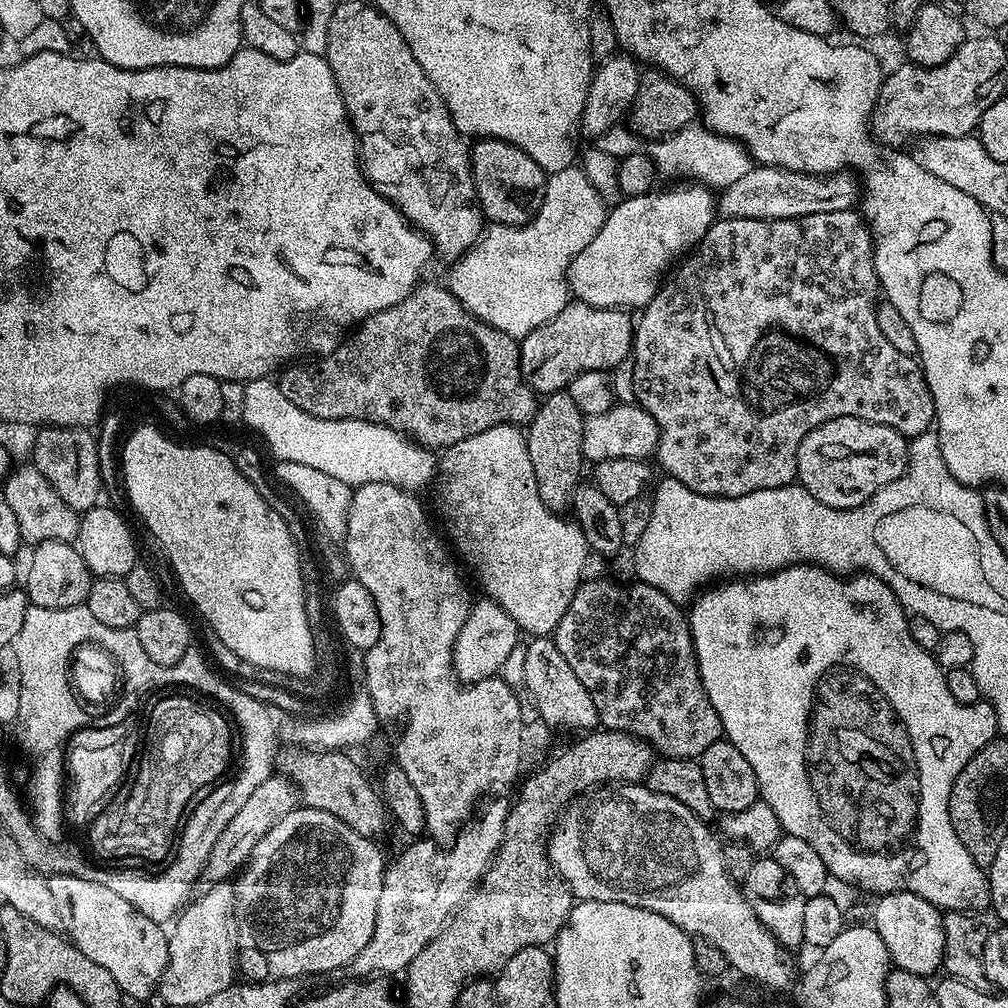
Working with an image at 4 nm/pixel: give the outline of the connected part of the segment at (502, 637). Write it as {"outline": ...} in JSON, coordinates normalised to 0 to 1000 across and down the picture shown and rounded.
{"outline":[[[476,593],[469,598],[466,609],[462,613],[462,621],[454,629],[448,650],[448,664],[452,666],[452,674],[457,679],[473,679],[485,675],[497,666],[506,647],[518,635],[518,628],[510,613],[494,601],[494,597]]]}

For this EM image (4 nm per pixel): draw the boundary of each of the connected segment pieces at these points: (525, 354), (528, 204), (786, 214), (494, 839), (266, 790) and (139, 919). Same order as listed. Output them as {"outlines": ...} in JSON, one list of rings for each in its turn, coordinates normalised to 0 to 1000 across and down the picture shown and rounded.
{"outlines":[[[[565,300],[549,317],[534,323],[525,333],[515,338],[516,370],[521,379],[533,391],[555,389],[563,386],[566,377],[573,371],[593,367],[603,369],[611,365],[619,356],[627,353],[627,338],[629,336],[629,317],[622,309],[613,306],[590,306],[584,302]]],[[[473,138],[466,147],[468,180],[472,186],[472,199],[481,219],[502,224],[526,221],[536,207],[536,195],[542,172],[522,149],[514,149],[506,141]]],[[[747,165],[728,185],[712,194],[715,215],[779,218],[827,208],[848,207],[855,193],[855,183],[844,170],[826,171],[824,175],[807,175],[804,171],[781,171],[779,167]]],[[[487,794],[479,799],[480,807],[478,802],[475,809],[465,813],[464,816],[456,822],[447,839],[438,839],[428,831],[413,831],[406,836],[409,838],[390,857],[388,854],[382,860],[379,888],[375,891],[375,911],[371,915],[371,927],[367,935],[363,935],[359,946],[355,946],[355,950],[351,950],[347,958],[350,969],[389,970],[392,964],[400,965],[407,958],[407,954],[411,954],[411,950],[415,950],[415,946],[419,946],[419,942],[427,938],[427,935],[442,920],[461,893],[472,884],[472,878],[482,867],[488,852],[492,850],[492,844],[496,841],[500,816],[506,801],[504,794]]],[[[271,768],[268,772],[264,772],[264,776],[259,776],[250,785],[248,792],[244,792],[240,804],[236,804],[236,808],[232,808],[232,812],[224,815],[224,823],[216,827],[216,835],[212,835],[212,843],[208,843],[208,851],[202,856],[201,868],[204,873],[206,869],[205,876],[220,877],[230,871],[226,869],[233,870],[245,858],[252,839],[256,837],[256,831],[260,831],[260,827],[264,827],[264,823],[268,823],[272,815],[284,812],[284,808],[291,806],[298,797],[295,779],[291,778],[285,770]]],[[[68,865],[49,868],[47,874],[66,930],[89,954],[97,954],[111,967],[124,989],[143,992],[160,979],[167,957],[167,925],[159,922],[162,920],[156,914],[145,911],[101,875],[89,875]]]]}

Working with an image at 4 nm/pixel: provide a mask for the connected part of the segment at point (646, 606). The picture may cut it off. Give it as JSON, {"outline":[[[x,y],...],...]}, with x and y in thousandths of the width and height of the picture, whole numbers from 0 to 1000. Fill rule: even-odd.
{"outline":[[[580,574],[562,609],[558,609],[558,617],[554,617],[550,628],[552,640],[558,645],[558,653],[565,657],[565,665],[573,669],[573,677],[585,685],[595,718],[602,725],[632,730],[659,752],[693,752],[700,740],[708,740],[708,736],[715,733],[716,723],[696,679],[687,622],[683,620],[680,604],[657,589],[657,585],[644,579],[626,578]]]}

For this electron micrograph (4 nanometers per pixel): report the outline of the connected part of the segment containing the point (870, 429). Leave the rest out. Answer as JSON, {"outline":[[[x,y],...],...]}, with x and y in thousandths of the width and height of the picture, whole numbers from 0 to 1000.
{"outline":[[[850,413],[820,417],[796,435],[790,451],[790,476],[812,498],[828,504],[850,504],[875,482],[883,482],[901,467],[901,437],[878,421],[859,419]]]}

